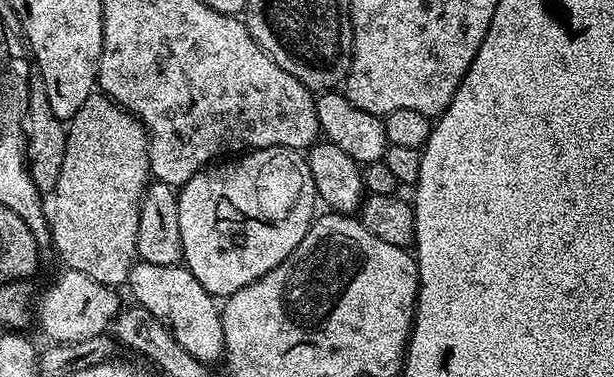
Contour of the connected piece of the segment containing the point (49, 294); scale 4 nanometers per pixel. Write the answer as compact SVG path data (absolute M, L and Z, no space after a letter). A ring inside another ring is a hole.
M68 268L45 290L39 293L34 316L40 320L40 328L57 344L82 342L86 338L105 335L109 331L112 319L122 307L121 293L114 288L107 288L102 282L94 282L86 274Z

